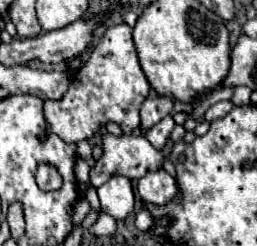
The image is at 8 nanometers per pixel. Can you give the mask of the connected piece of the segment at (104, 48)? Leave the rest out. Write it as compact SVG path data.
M126 23L108 27L100 43L94 47L88 63L74 75L70 89L60 101L44 101L44 119L48 133L58 135L66 143L90 139L106 121L120 125L124 133L132 133L140 125L140 105L148 97L150 83L140 69L132 43L132 29Z

